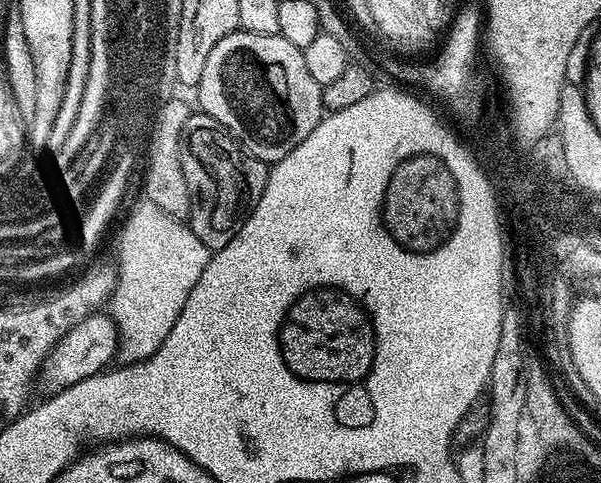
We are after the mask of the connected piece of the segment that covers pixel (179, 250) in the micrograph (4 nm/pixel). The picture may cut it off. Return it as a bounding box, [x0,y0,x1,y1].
[107,199,211,363]

